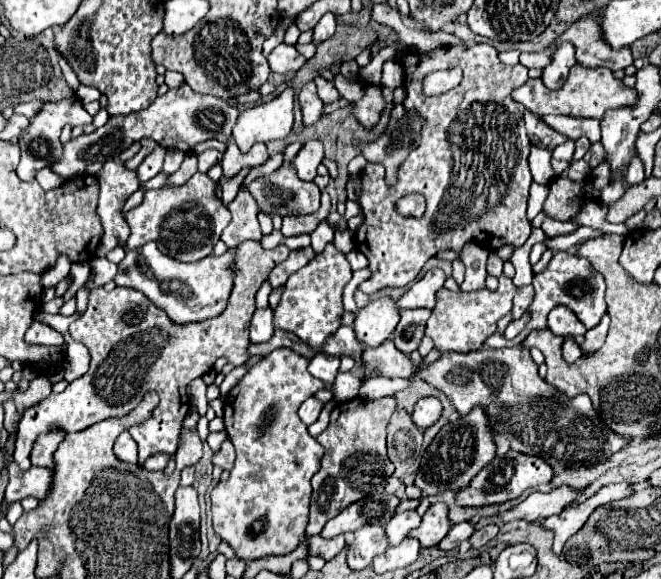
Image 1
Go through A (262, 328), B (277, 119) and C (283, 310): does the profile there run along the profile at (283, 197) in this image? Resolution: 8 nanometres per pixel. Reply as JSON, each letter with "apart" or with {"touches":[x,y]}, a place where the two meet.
{"A":"apart","B":"apart","C":"apart"}

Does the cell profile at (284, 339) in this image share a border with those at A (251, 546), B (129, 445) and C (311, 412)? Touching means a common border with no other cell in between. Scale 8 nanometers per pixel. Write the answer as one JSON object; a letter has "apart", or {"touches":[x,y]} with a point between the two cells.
{"A":{"touches":[290,350]},"B":"apart","C":"apart"}

